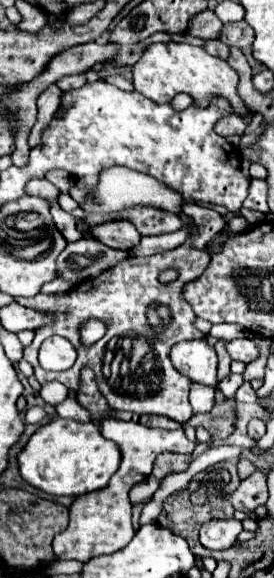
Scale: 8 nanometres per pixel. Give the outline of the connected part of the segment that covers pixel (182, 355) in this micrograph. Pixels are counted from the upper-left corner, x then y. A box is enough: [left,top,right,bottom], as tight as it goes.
[172,339,218,385]

